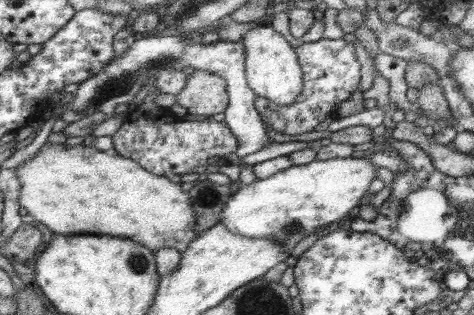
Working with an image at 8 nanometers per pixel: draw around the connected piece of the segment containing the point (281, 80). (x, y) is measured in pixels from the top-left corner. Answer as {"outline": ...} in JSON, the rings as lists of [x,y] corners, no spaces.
{"outline":[[[264,20],[253,24],[248,32],[239,40],[247,52],[246,74],[248,86],[255,91],[257,97],[263,97],[276,104],[292,104],[303,93],[304,81],[302,65],[294,53],[294,47],[272,29],[272,25],[264,25]]]}

